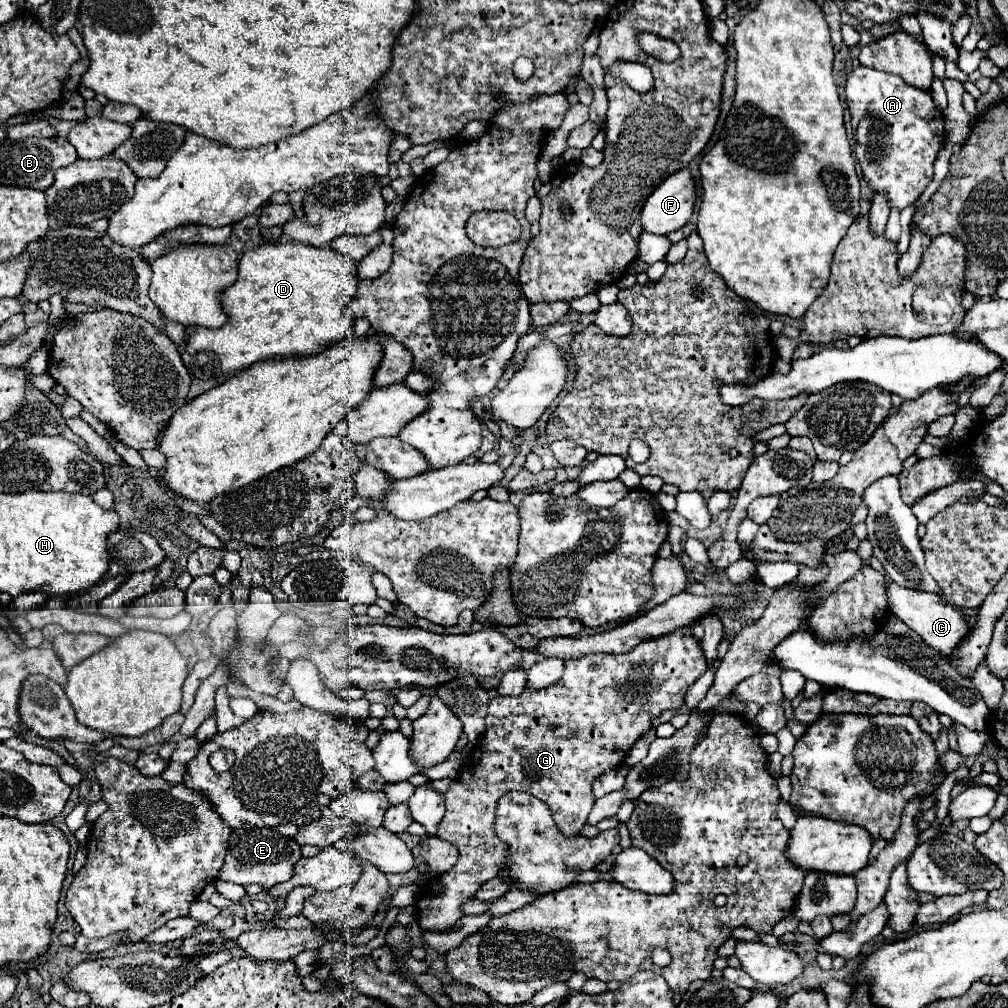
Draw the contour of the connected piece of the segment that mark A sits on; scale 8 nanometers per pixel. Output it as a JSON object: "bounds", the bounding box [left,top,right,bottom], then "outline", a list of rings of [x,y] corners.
{"bounds":[846,66,946,210],"outline":[[[858,66],[848,74],[846,80],[846,104],[852,114],[852,126],[854,126],[854,140],[856,140],[856,158],[862,166],[864,178],[870,182],[874,192],[886,194],[892,208],[904,210],[906,206],[914,204],[918,196],[926,190],[934,176],[934,160],[938,150],[942,148],[946,134],[944,134],[944,116],[934,106],[930,92],[908,86],[900,76],[878,72],[872,68]]]}

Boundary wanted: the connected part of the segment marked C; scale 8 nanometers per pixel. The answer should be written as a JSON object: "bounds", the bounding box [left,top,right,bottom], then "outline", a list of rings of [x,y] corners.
{"bounds":[888,584,970,658],"outline":[[[888,584],[888,604],[890,604],[890,612],[894,616],[898,616],[906,626],[910,626],[930,648],[940,652],[944,658],[954,658],[956,646],[960,646],[964,634],[968,634],[968,630],[970,630],[964,612],[960,608],[948,604],[938,594],[916,592],[916,590],[902,588],[898,584]]]}

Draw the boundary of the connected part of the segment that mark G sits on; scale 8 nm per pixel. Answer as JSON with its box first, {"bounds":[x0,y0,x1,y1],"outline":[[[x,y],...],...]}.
{"bounds":[416,628,706,932],"outline":[[[680,628],[672,634],[666,634],[666,636],[660,636],[660,638],[654,638],[654,640],[644,640],[640,646],[636,646],[634,650],[626,652],[626,654],[584,654],[580,658],[570,658],[570,660],[564,660],[564,674],[560,676],[560,680],[544,690],[524,690],[520,696],[496,696],[490,706],[488,706],[488,714],[486,714],[486,734],[482,736],[482,740],[470,750],[470,756],[464,760],[462,764],[462,772],[460,776],[452,782],[452,786],[446,790],[444,798],[446,798],[446,814],[438,826],[438,838],[442,840],[448,840],[452,842],[458,850],[460,850],[460,856],[458,856],[458,862],[452,870],[436,876],[430,880],[430,884],[422,884],[420,888],[420,894],[418,894],[418,900],[416,900],[416,924],[420,926],[422,932],[446,932],[448,928],[452,928],[456,924],[458,918],[462,918],[462,904],[466,900],[472,900],[476,896],[476,890],[480,890],[480,886],[492,878],[496,878],[502,868],[508,864],[508,844],[504,840],[500,840],[496,836],[496,830],[494,830],[494,818],[496,818],[496,806],[498,806],[498,800],[512,792],[512,790],[522,790],[522,792],[528,792],[536,798],[540,798],[552,812],[552,818],[560,830],[560,834],[564,836],[578,836],[582,826],[586,824],[586,818],[594,806],[594,794],[592,794],[592,784],[598,776],[614,770],[616,766],[620,766],[628,754],[628,750],[634,746],[634,742],[644,736],[650,728],[652,728],[652,720],[658,718],[664,710],[680,710],[684,706],[684,694],[688,690],[688,686],[700,678],[702,674],[706,672],[706,664],[704,664],[704,654],[700,650],[700,644],[696,642],[696,638],[692,636],[690,628]]]}

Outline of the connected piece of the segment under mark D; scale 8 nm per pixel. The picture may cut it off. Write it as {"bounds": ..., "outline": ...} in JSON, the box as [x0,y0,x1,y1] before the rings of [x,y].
{"bounds":[180,242,358,380],"outline":[[[266,242],[254,250],[244,252],[238,266],[238,282],[230,286],[224,296],[224,310],[230,320],[218,330],[206,328],[188,328],[186,342],[180,346],[182,360],[190,372],[190,376],[208,380],[226,376],[232,370],[244,370],[250,364],[270,358],[270,356],[294,356],[294,354],[316,354],[324,346],[338,342],[352,334],[354,318],[348,314],[348,302],[356,296],[358,276],[356,266],[350,258],[344,258],[338,250],[332,248],[316,248],[308,244],[292,244],[292,242]]]}

